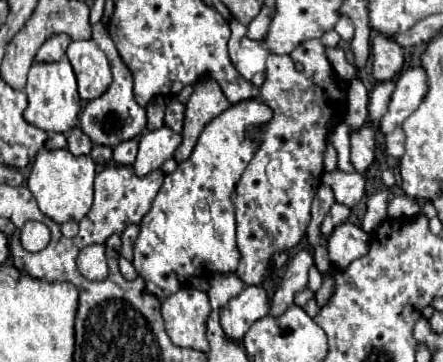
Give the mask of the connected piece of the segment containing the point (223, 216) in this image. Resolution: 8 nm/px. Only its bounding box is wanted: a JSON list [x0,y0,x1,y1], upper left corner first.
[133,97,273,301]

